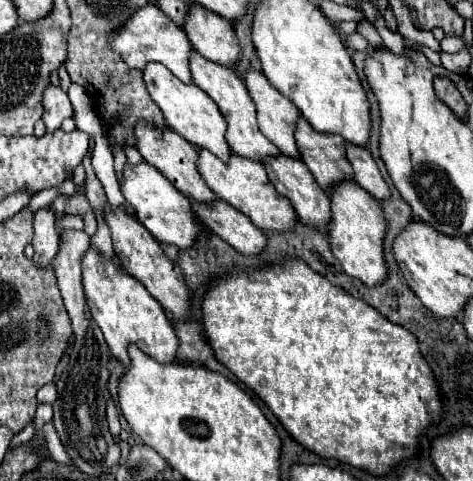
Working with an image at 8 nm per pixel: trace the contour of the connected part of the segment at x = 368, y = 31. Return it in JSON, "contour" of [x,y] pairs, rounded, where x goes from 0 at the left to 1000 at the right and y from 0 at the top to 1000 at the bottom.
{"contour":[[[772,42],[772,50],[759,50],[755,54],[755,67],[789,96],[789,100],[797,100],[797,96],[810,96],[810,83],[801,79],[801,71],[793,67],[793,58],[789,58],[789,50],[784,46],[776,46]]]}

